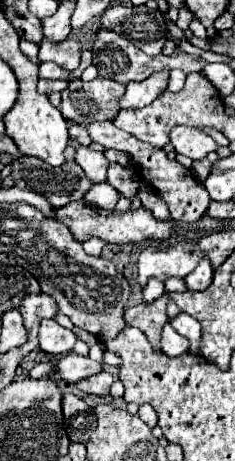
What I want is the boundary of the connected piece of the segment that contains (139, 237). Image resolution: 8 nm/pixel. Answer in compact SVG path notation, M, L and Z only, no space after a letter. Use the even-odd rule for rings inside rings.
M82 200L70 202L64 208L58 208L56 210L56 220L64 222L78 242L84 242L92 236L98 236L104 242L114 242L114 244L128 244L128 242L138 244L138 242L144 242L144 240L164 242L174 234L174 220L172 218L170 220L158 220L144 208L128 210L128 212L120 214L120 212L114 212L114 210L100 210L100 208L90 206Z

